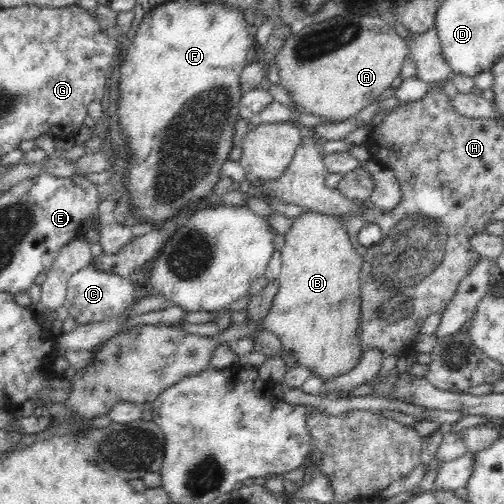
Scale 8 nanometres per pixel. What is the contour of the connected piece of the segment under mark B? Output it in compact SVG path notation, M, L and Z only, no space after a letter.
M303 209L292 218L292 225L284 236L281 248L281 271L277 281L279 291L261 326L273 332L282 343L284 352L292 352L298 366L309 368L311 375L323 381L347 374L359 363L362 356L358 345L360 334L360 273L363 258L351 243L350 235L341 217Z

